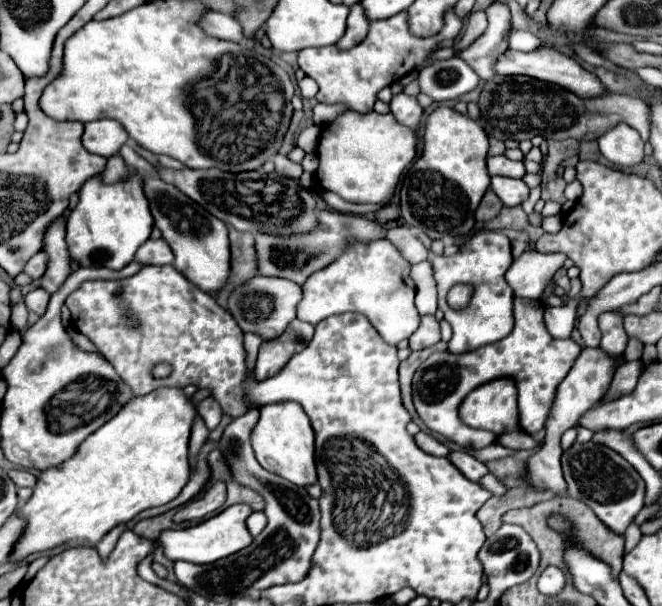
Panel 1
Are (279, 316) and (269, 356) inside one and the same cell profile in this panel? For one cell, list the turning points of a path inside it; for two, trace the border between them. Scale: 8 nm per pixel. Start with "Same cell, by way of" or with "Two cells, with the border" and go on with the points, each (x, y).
Two cells, with the border (263, 341), (271, 341), (280, 337), (280, 335), (283, 335), (284, 331), (286, 331), (286, 329), (292, 324), (292, 321), (295, 318), (297, 318)

